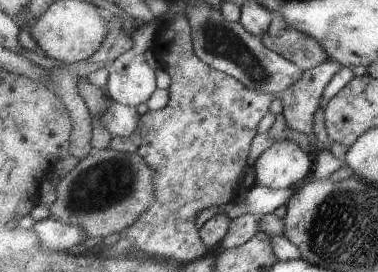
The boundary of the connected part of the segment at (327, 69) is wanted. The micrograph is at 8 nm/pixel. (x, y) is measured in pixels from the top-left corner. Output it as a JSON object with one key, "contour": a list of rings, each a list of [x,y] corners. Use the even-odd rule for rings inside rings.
{"contour":[[[330,59],[318,68],[305,71],[299,82],[279,94],[288,128],[306,133],[311,138],[315,136],[316,113],[320,109],[324,89],[332,83],[338,71],[342,71],[342,67],[340,62]]]}

